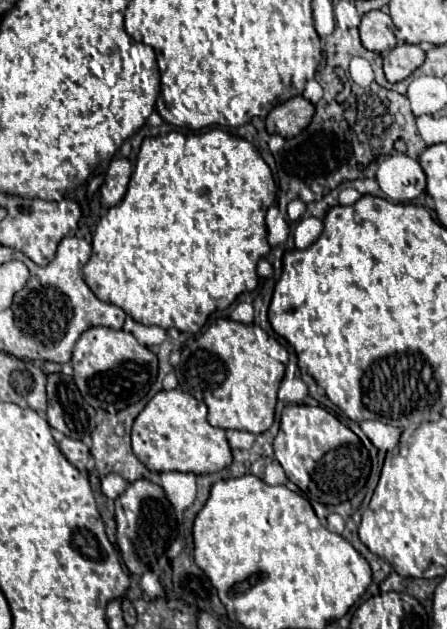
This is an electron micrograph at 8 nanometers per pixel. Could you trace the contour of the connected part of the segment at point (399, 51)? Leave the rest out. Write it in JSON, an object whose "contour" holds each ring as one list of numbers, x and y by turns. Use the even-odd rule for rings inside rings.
{"contour":[[398,44,384,56,384,74,388,82,400,82,408,78,424,62,420,44]]}

